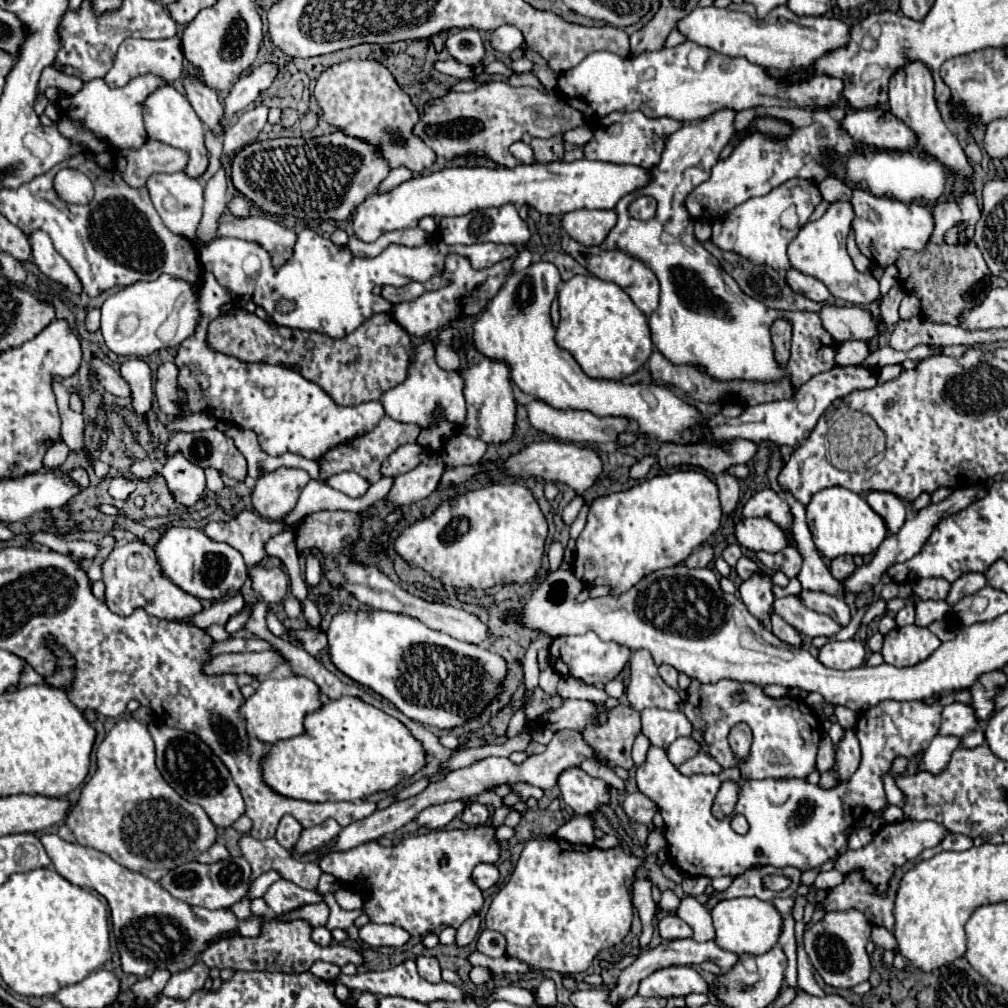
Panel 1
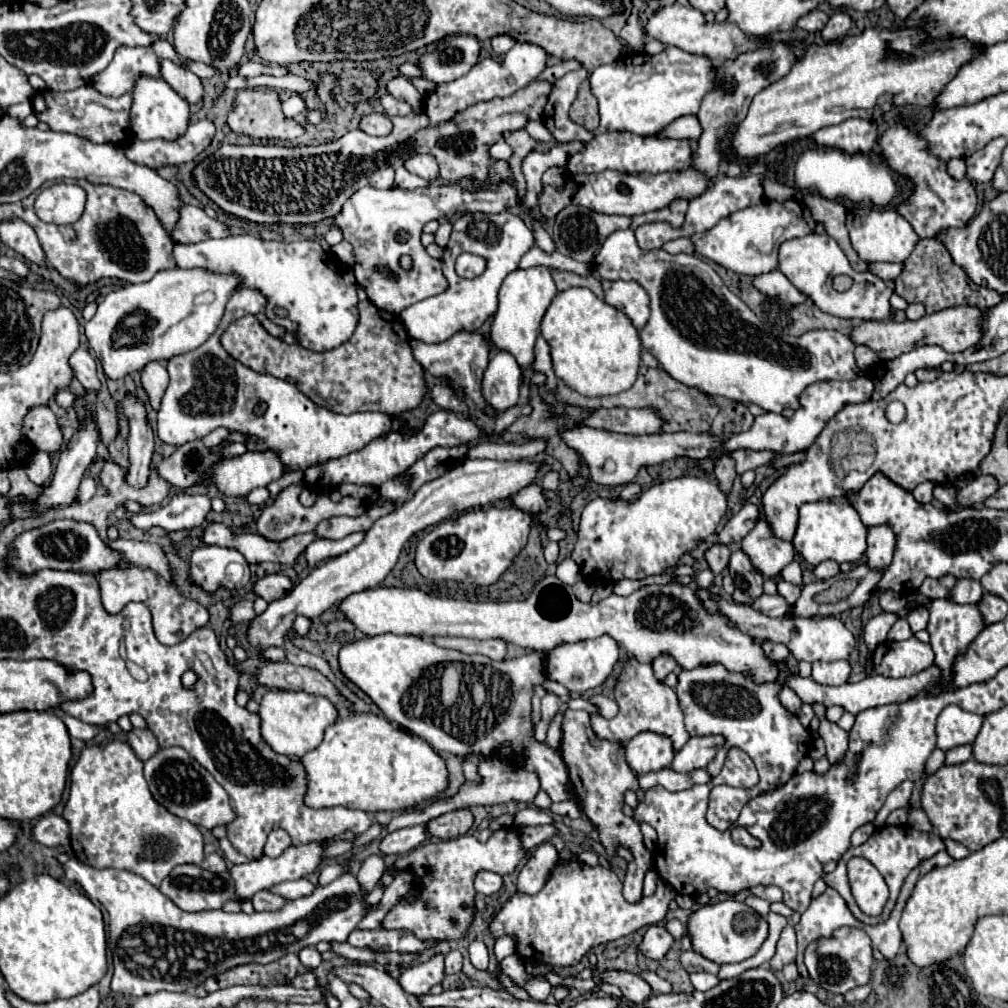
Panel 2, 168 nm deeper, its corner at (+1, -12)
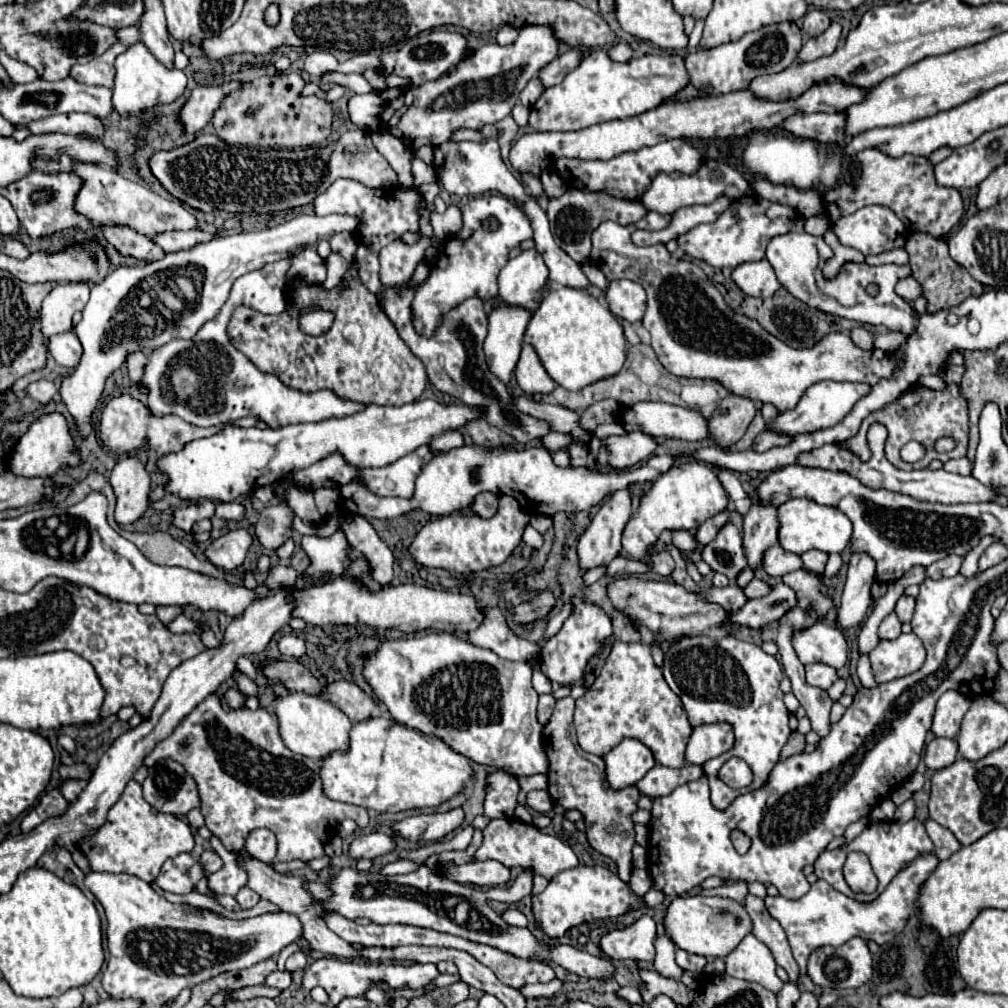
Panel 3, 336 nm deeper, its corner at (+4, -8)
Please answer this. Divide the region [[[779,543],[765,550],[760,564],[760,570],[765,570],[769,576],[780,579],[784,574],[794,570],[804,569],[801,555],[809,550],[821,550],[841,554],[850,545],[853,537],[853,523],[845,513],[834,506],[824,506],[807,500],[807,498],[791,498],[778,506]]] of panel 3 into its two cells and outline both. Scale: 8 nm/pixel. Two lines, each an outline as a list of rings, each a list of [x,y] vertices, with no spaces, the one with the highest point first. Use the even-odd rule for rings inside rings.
[[[791,498],[778,506],[779,517],[779,545],[791,552],[802,554],[809,550],[821,550],[821,552],[832,552],[841,554],[850,545],[853,537],[853,523],[845,513],[834,506],[824,506],[807,500],[807,498]]]
[[[779,543],[765,550],[760,564],[760,570],[765,570],[769,576],[777,576],[775,579],[799,569],[804,569],[801,557],[787,552]]]

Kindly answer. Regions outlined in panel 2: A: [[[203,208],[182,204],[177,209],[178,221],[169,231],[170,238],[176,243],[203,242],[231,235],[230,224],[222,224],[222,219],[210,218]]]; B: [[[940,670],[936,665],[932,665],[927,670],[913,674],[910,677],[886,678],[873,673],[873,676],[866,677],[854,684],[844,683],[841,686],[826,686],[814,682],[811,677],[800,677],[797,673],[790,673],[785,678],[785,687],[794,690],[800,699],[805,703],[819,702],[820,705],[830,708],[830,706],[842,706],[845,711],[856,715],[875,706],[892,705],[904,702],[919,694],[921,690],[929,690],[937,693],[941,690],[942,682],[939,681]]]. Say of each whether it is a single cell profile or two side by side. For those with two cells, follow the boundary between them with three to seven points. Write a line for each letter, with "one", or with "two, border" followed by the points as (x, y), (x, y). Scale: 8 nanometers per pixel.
A: one
B: one

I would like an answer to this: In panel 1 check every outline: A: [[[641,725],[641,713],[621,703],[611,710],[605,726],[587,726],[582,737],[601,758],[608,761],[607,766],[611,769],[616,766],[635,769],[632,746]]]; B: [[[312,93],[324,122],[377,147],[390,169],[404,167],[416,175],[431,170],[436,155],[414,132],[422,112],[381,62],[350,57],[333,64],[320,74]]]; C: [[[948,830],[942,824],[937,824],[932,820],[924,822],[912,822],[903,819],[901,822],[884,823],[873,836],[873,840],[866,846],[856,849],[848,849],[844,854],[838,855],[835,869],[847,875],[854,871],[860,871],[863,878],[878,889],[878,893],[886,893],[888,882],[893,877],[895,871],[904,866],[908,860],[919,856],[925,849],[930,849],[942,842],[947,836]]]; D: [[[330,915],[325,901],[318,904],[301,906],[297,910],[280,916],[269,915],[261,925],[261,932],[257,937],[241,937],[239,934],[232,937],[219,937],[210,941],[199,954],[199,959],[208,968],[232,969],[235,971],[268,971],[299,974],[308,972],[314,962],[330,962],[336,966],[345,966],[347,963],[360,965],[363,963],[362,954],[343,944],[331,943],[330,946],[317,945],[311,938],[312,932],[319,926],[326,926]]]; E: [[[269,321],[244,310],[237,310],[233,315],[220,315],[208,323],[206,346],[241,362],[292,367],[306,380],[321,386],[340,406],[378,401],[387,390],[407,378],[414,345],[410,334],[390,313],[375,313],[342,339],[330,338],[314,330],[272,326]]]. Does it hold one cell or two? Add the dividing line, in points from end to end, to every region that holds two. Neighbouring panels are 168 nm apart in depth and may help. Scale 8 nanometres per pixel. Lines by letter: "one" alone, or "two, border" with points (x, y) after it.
A: one
B: one
C: one
D: two, border (279, 916), (286, 920), (299, 917), (306, 920), (314, 928)
E: one

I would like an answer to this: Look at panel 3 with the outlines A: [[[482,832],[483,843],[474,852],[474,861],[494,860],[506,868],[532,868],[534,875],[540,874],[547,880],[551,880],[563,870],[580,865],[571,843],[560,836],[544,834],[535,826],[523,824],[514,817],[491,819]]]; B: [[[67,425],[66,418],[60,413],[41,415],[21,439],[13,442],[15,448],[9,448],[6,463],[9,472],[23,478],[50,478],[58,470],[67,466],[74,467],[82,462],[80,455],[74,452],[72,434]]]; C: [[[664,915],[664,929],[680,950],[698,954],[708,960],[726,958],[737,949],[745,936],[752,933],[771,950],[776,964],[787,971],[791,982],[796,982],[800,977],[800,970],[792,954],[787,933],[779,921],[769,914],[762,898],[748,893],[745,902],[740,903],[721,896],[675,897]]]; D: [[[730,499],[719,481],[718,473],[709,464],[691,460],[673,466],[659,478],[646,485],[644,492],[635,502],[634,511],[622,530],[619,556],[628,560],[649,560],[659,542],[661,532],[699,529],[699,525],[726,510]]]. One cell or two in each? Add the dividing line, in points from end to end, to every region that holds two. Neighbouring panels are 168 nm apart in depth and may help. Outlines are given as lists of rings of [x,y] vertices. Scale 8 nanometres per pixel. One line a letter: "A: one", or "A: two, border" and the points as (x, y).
A: one
B: one
C: two, border (744, 903), (744, 908), (752, 922), (752, 932)
D: one

